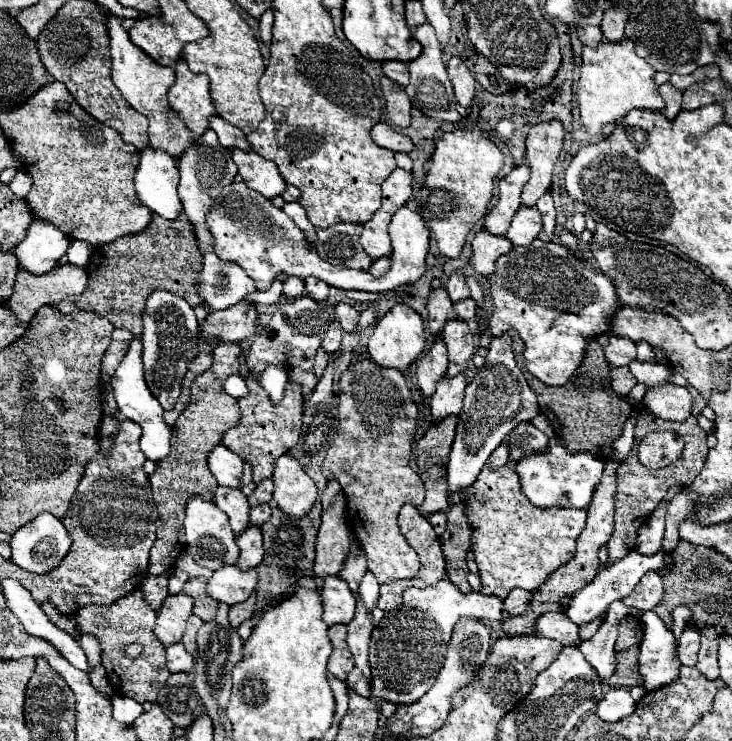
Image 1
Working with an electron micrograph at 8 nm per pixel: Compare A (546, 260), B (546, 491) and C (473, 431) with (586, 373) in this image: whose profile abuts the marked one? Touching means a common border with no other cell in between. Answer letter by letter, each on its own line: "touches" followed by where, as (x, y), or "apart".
A: touches (569, 378)
B: touches (577, 452)
C: touches (531, 388)

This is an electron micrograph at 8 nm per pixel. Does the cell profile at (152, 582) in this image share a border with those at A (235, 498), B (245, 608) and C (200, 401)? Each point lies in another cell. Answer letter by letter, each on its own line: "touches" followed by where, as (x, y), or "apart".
A: apart
B: apart
C: touches (158, 575)

